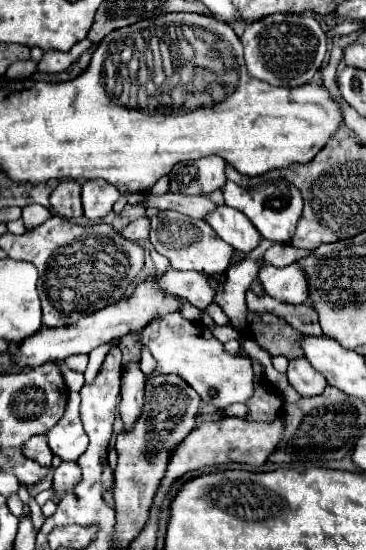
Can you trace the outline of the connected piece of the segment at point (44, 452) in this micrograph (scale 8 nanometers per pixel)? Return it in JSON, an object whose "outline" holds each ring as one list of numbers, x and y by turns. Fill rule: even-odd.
{"outline":[[38,434,34,436,28,444,26,444,26,456,34,458,38,464,50,464,52,462,52,450,48,446,48,438,46,434]]}

